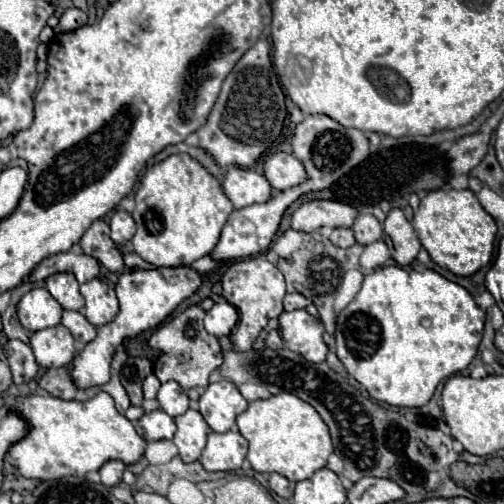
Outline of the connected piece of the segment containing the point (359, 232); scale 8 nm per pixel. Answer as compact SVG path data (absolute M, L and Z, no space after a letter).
M358 214L356 222L352 226L352 232L354 232L356 242L362 246L372 244L382 238L382 226L372 214Z

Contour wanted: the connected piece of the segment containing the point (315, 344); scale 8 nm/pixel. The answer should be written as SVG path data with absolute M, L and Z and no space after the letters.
M306 310L282 312L278 316L280 322L280 336L284 346L292 352L302 354L310 362L324 362L328 354L328 346L322 340L324 324L308 314Z

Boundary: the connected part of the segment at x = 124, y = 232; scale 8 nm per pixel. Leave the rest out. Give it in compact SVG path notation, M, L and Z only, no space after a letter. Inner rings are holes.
M116 210L112 220L110 220L110 230L112 230L110 238L116 244L124 244L124 242L128 242L134 236L136 222L134 222L134 218L126 210Z

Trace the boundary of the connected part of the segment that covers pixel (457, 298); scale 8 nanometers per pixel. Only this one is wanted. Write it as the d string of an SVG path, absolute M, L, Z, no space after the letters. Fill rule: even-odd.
M384 266L364 278L356 298L338 314L336 354L348 374L354 376L374 400L406 408L424 406L446 376L468 368L482 340L484 318L484 310L474 302L470 292L438 272L430 268Z

